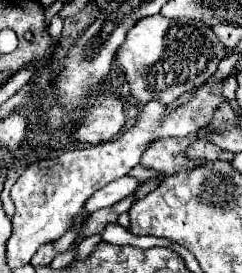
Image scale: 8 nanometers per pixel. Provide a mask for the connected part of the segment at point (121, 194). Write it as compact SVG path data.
M123 176L119 178L117 182L109 182L109 186L105 186L103 190L99 190L97 194L93 194L87 204L85 204L85 210L91 214L99 208L107 208L107 206L113 206L117 204L119 200L127 198L127 196L133 196L135 190L141 186L141 182L137 178L131 178L131 176Z

